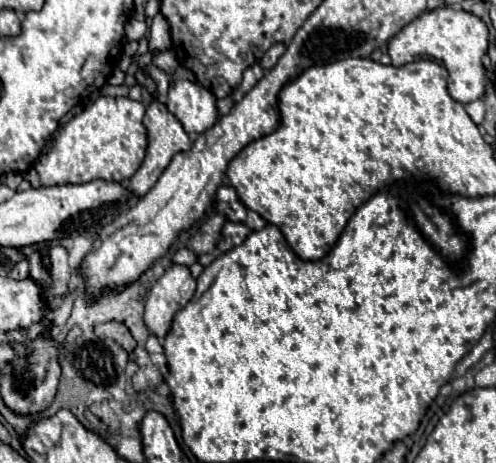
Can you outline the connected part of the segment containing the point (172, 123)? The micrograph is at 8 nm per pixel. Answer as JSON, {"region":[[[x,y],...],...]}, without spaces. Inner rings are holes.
{"region":[[[153,99],[151,105],[147,107],[143,125],[147,129],[147,141],[149,141],[149,145],[147,145],[147,153],[145,153],[145,159],[143,159],[141,167],[137,169],[137,173],[127,183],[127,191],[131,193],[131,197],[143,197],[155,185],[155,181],[165,171],[165,167],[171,163],[173,155],[177,155],[179,151],[189,151],[191,149],[191,141],[189,141],[187,133],[183,131],[181,123],[167,111],[165,103],[161,103],[159,99]]]}

